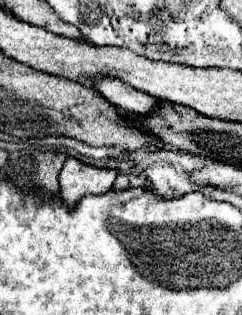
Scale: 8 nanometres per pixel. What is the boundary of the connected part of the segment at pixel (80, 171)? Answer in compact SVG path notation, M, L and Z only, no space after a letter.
M69 157L61 169L61 197L67 205L75 205L77 199L85 195L103 195L113 187L117 177L115 169L99 169L93 165L85 165L75 157Z

